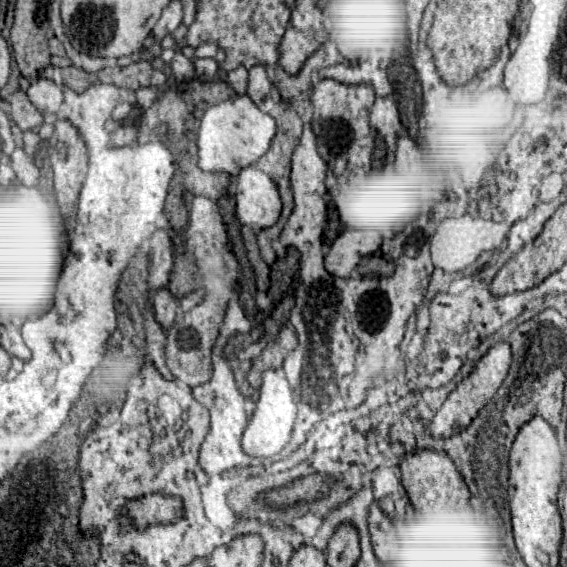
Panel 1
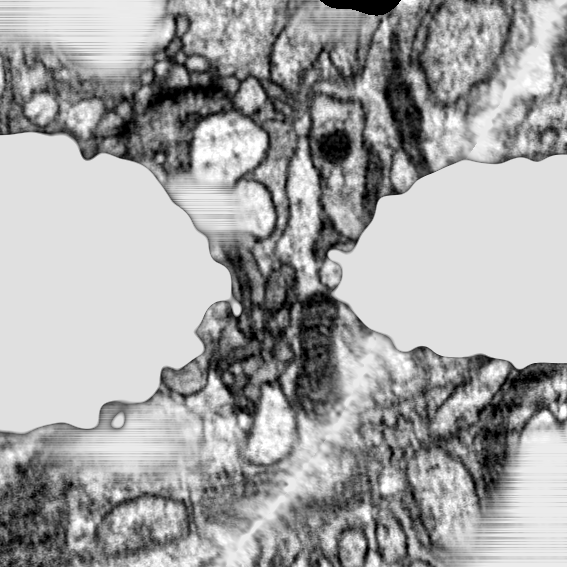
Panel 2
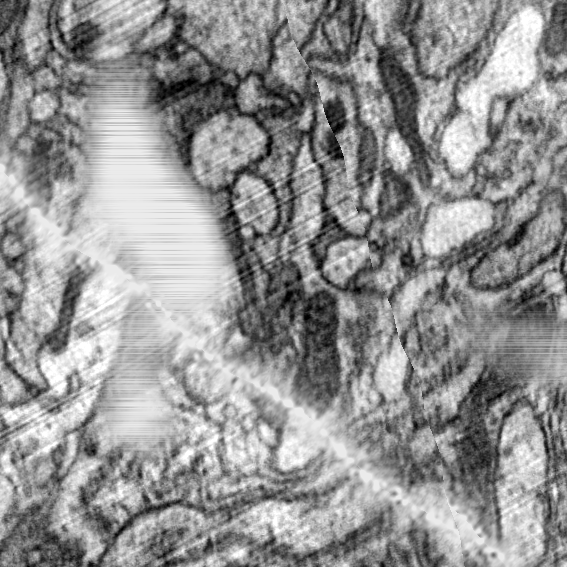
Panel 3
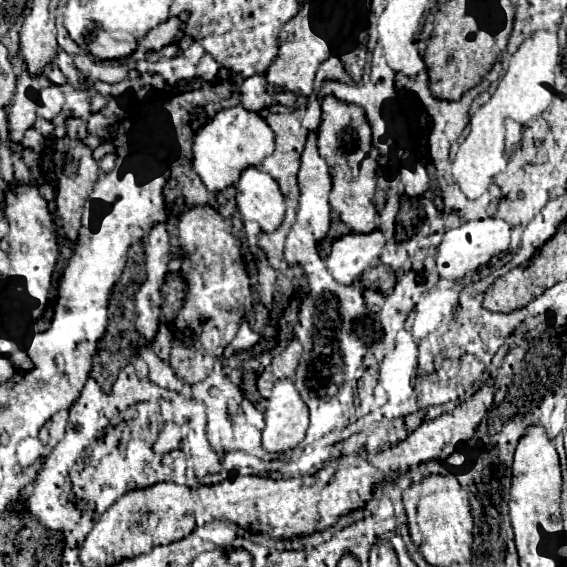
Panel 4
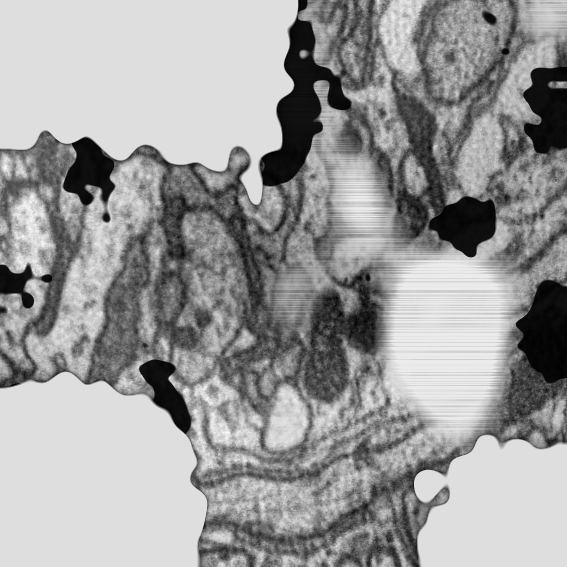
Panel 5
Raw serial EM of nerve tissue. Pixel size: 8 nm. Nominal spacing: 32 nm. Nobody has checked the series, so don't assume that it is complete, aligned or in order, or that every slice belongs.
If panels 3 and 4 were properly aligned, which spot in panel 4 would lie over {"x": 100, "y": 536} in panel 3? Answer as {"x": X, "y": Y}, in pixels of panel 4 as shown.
{"x": 86, "y": 515}

